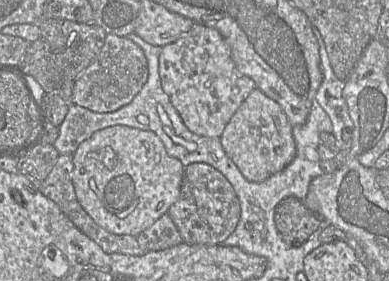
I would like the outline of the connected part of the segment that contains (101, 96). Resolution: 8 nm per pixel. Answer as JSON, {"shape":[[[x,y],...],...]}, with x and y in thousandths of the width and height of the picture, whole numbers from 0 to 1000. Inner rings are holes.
{"shape":[[[275,121],[239,221],[190,288],[183,367],[252,402],[293,399],[334,367],[380,281],[380,221],[368,178],[324,128]]]}

